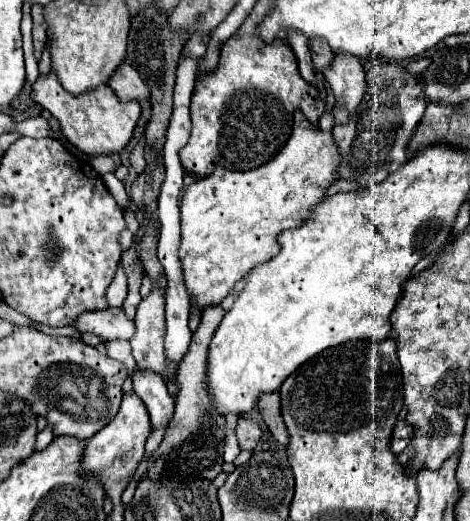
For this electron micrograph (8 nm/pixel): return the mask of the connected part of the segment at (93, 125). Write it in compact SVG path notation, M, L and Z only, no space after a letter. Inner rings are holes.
M53 71L49 75L39 75L39 79L33 83L31 99L59 121L61 131L69 143L73 143L81 153L91 157L121 151L133 137L133 129L141 115L141 107L137 101L119 101L109 85L99 85L99 89L71 95L59 85L59 79Z

